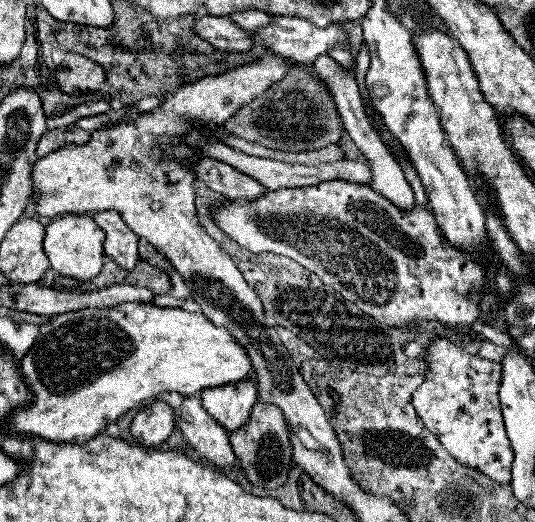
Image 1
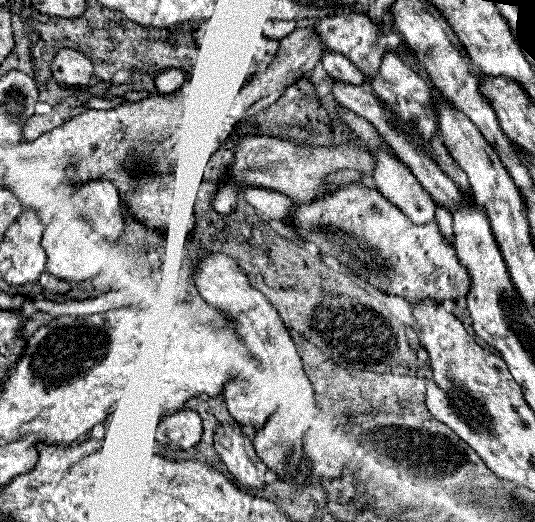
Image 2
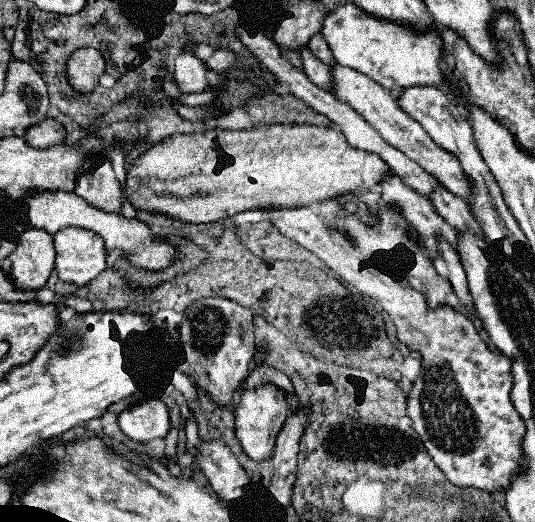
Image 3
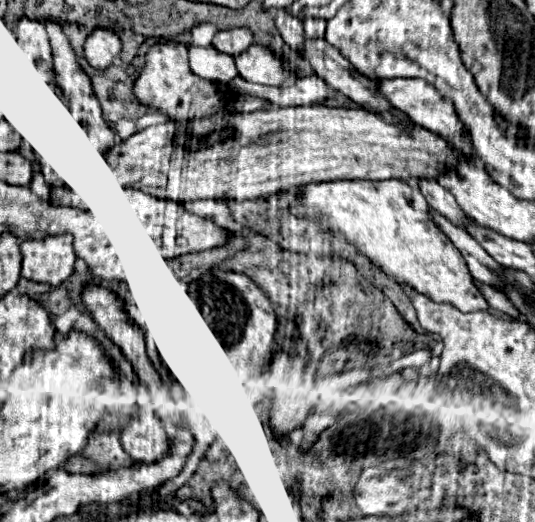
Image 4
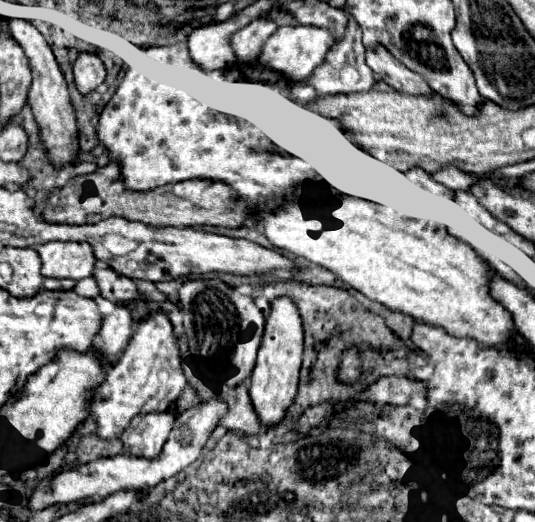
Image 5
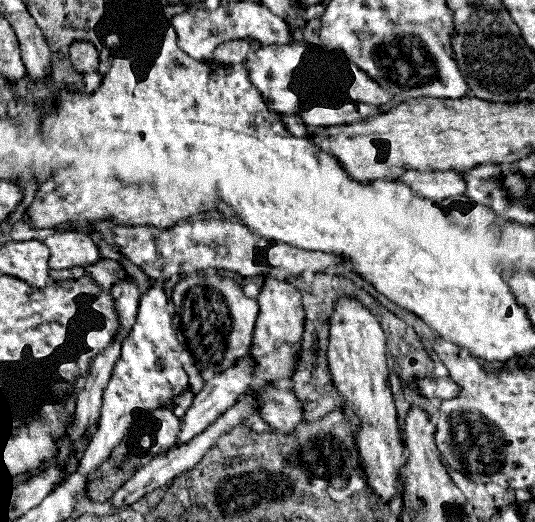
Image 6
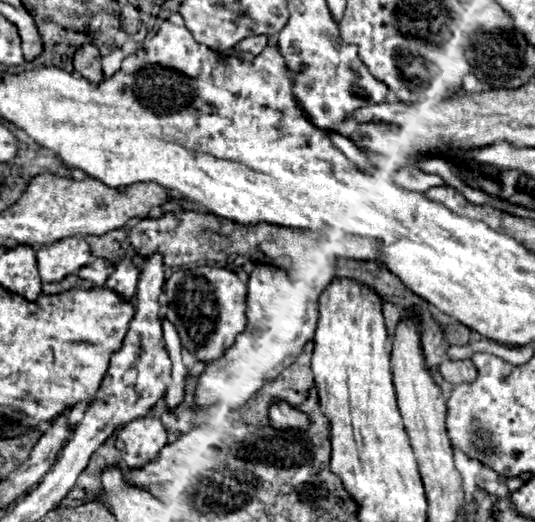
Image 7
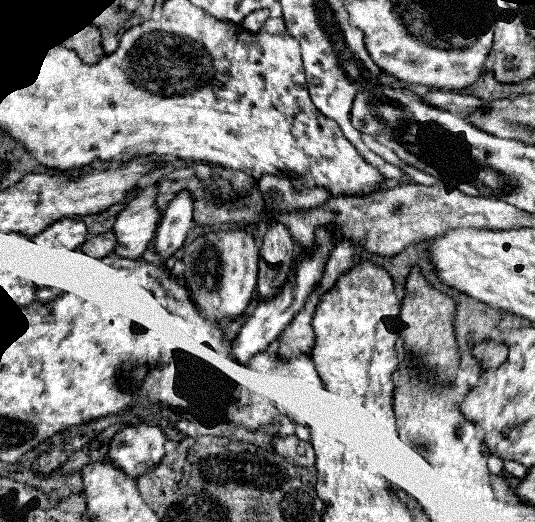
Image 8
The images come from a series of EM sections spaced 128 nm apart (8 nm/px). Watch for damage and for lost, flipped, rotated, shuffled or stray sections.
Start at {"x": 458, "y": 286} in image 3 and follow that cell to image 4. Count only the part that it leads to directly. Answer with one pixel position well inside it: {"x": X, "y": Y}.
{"x": 499, "y": 302}

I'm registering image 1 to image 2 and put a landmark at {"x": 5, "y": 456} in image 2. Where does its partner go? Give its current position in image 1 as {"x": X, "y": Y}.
{"x": 12, "y": 458}

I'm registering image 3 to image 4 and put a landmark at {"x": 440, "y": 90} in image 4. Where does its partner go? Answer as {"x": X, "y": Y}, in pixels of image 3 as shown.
{"x": 438, "y": 95}

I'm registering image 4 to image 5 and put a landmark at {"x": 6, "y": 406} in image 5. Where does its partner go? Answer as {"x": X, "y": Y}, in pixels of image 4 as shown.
{"x": 0, "y": 417}

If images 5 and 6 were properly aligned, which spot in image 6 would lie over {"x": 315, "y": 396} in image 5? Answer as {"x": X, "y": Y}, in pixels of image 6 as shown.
{"x": 326, "y": 383}

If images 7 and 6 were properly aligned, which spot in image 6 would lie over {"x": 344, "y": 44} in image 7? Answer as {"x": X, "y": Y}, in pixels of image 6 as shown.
{"x": 330, "y": 43}

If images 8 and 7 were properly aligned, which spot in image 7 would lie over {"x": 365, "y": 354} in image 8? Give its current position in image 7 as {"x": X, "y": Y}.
{"x": 357, "y": 351}

